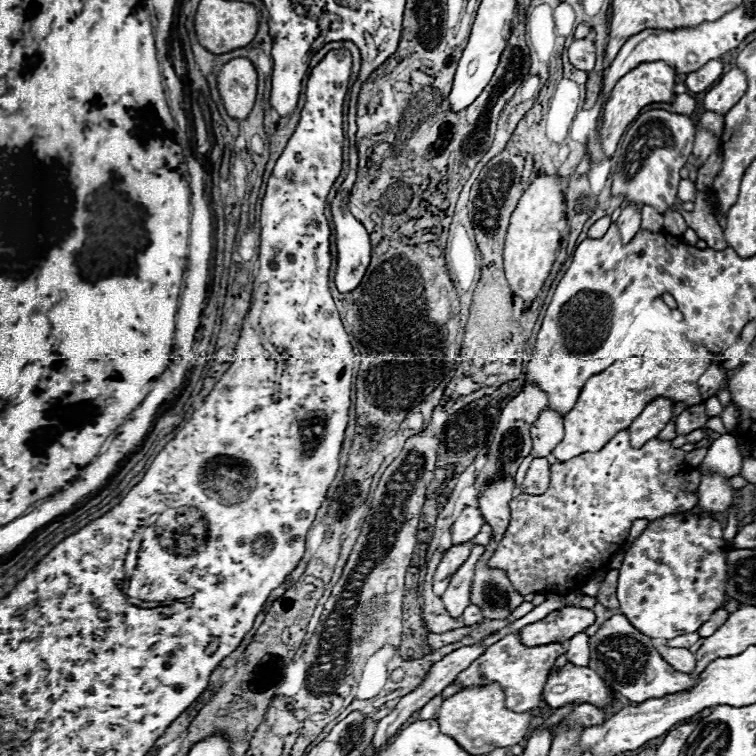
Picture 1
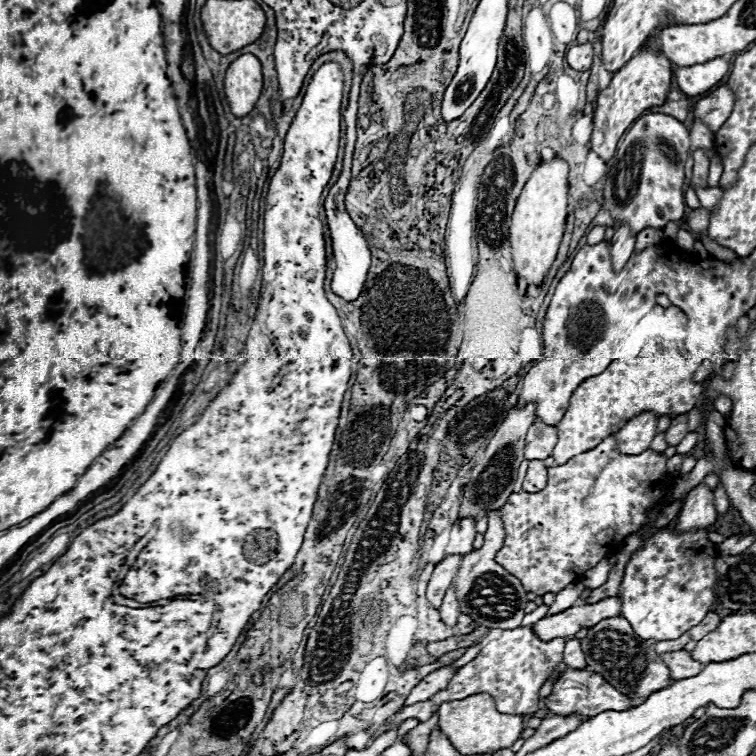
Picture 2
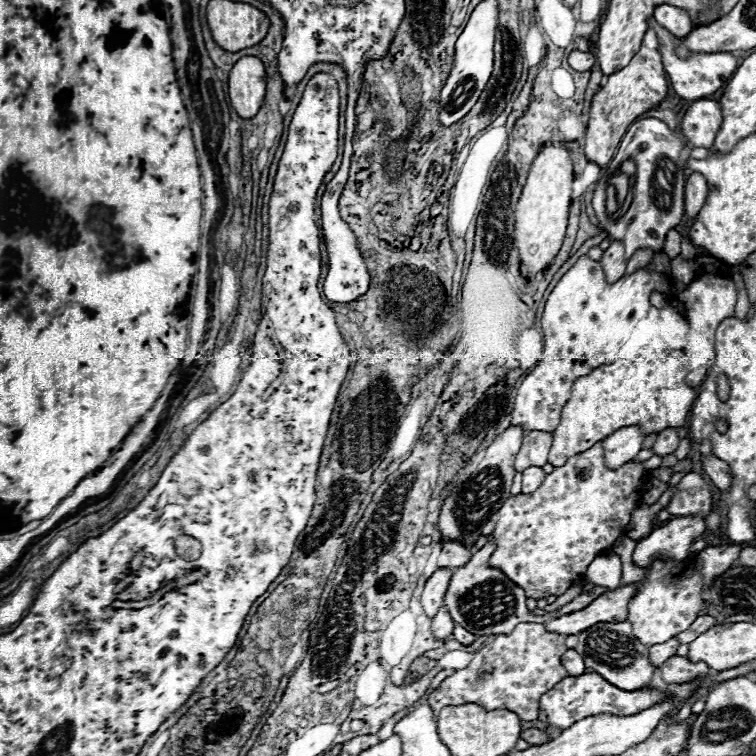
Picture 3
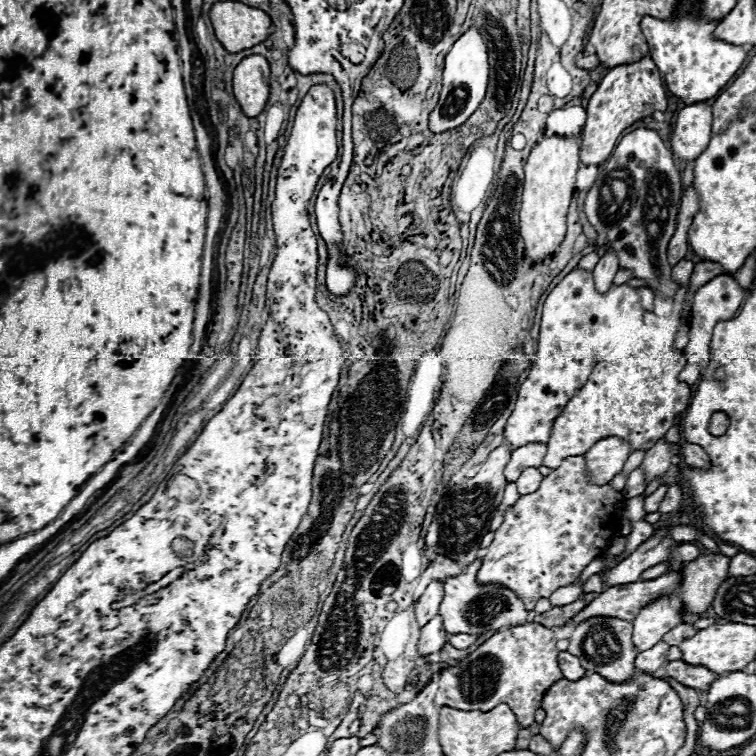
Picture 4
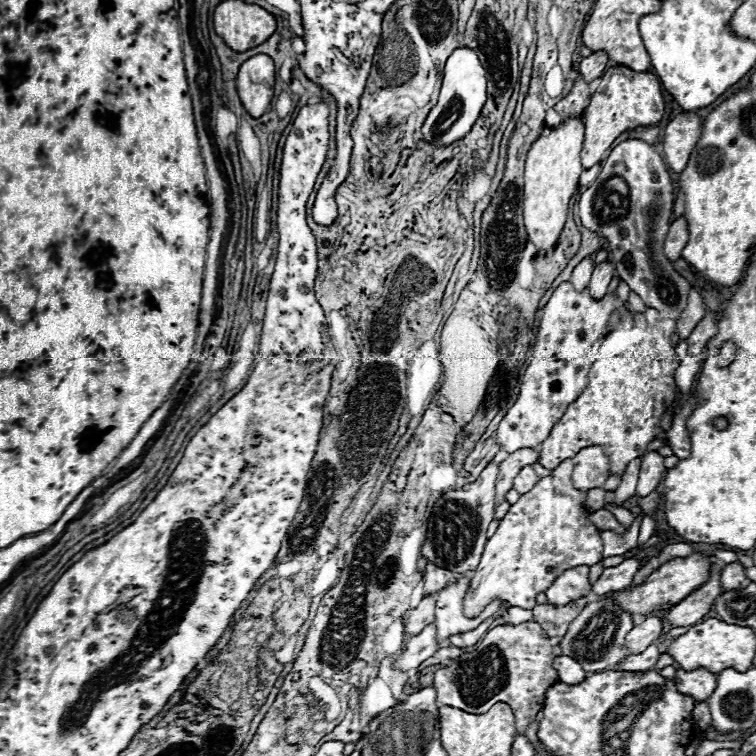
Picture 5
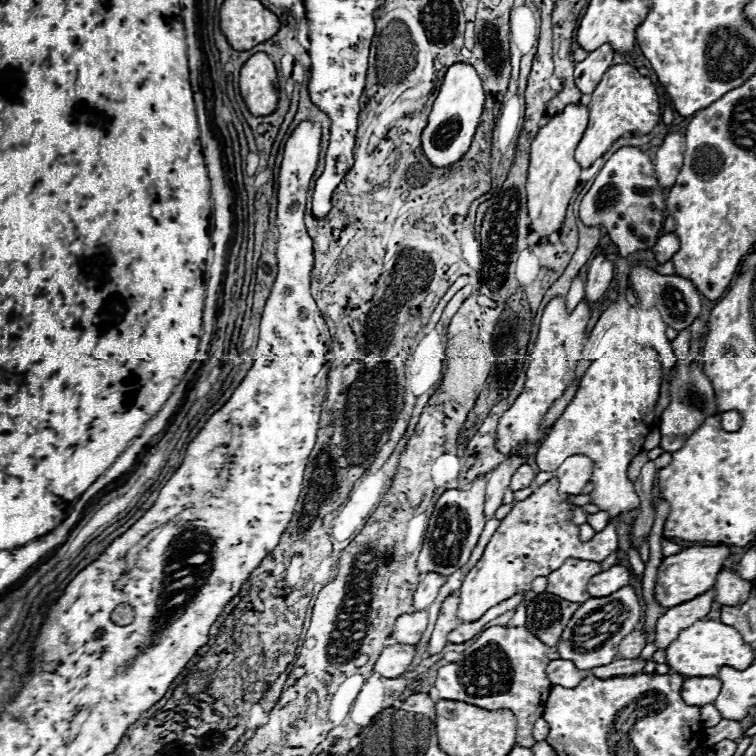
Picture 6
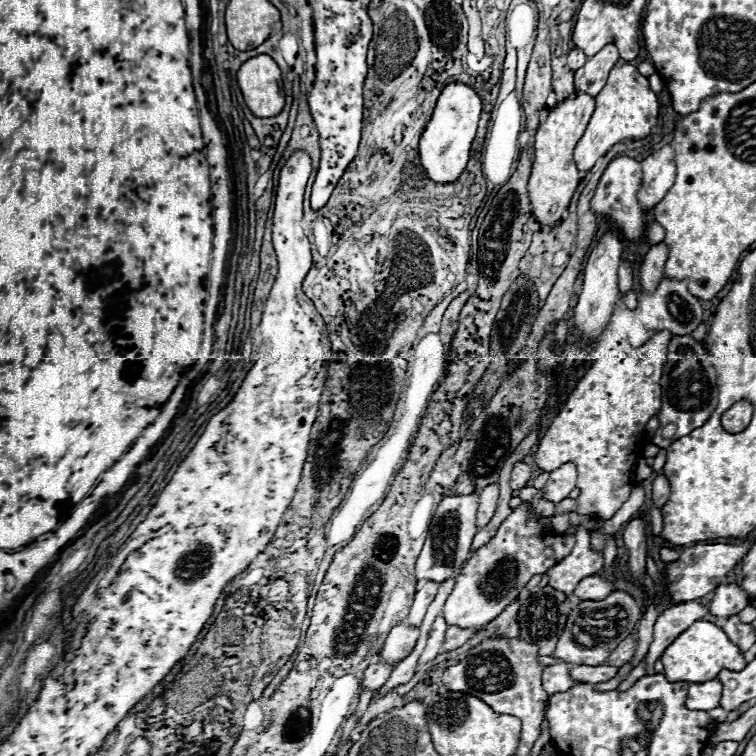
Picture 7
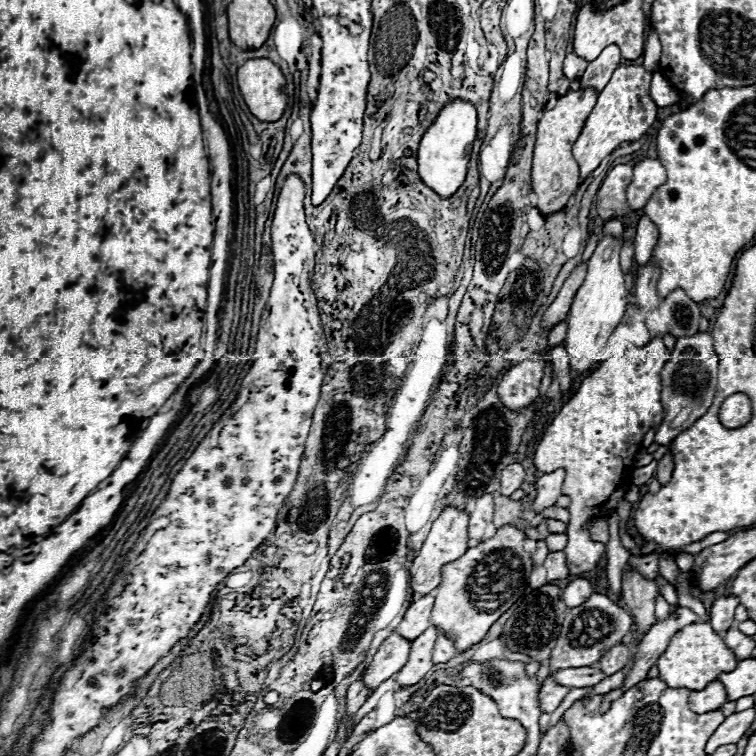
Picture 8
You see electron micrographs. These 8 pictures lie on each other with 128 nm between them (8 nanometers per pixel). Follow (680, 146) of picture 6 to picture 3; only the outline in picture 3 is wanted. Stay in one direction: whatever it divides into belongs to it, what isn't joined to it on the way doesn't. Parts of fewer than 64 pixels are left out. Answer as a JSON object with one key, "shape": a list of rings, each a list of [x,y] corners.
{"shape":[[[696,100],[682,118],[682,134],[694,148],[710,148],[722,122],[718,100]]]}

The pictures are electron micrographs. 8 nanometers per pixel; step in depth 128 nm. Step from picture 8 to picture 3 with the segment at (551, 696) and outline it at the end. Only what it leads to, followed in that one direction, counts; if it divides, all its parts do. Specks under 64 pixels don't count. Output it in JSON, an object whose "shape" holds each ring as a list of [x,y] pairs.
{"shape":[[[566,650],[562,656],[562,666],[568,670],[570,676],[580,676],[584,674],[584,660],[580,658],[580,654],[576,650]]]}

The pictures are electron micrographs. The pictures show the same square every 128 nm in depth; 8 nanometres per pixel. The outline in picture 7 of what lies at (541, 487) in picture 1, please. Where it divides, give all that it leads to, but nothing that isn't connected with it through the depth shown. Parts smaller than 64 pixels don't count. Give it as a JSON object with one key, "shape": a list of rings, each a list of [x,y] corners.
{"shape":[[[524,462],[514,464],[514,470],[510,474],[510,488],[512,490],[520,490],[526,486],[526,482],[530,480],[530,466]]]}

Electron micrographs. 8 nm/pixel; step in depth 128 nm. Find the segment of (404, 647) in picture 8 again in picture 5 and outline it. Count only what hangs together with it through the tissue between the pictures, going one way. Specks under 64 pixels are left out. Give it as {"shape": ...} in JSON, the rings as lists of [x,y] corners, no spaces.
{"shape":[[[426,596],[418,608],[414,608],[412,612],[406,614],[406,622],[404,622],[404,632],[408,636],[416,636],[420,634],[420,630],[424,630],[424,626],[434,622],[434,604],[436,604],[436,596]]]}

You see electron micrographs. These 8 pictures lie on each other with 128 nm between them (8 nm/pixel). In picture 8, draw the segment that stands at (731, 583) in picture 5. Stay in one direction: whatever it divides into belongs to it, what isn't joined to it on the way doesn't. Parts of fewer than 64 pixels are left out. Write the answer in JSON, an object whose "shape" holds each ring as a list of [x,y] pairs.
{"shape":[[[722,596],[712,604],[710,610],[710,624],[718,634],[724,634],[734,624],[734,610],[740,604],[738,598],[734,596]]]}

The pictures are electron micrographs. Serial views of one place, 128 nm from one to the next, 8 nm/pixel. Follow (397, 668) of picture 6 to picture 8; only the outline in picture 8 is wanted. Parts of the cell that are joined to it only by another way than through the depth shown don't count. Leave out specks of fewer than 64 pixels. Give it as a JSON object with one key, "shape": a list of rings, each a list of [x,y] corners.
{"shape":[[[358,678],[354,684],[350,684],[348,692],[346,692],[346,710],[344,710],[344,716],[342,716],[342,722],[350,716],[356,714],[356,710],[366,702],[368,698],[368,688],[362,684],[362,678]]]}

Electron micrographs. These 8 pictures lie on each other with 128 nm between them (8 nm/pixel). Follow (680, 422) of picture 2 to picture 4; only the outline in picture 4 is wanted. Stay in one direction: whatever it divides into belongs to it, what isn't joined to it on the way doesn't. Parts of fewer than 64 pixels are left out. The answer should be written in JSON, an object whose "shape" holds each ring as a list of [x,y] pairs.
{"shape":[[[658,440],[650,450],[646,450],[644,454],[644,460],[642,460],[642,470],[644,470],[644,478],[646,478],[646,484],[650,484],[652,480],[660,478],[666,474],[666,470],[670,468],[670,444],[662,440]]]}

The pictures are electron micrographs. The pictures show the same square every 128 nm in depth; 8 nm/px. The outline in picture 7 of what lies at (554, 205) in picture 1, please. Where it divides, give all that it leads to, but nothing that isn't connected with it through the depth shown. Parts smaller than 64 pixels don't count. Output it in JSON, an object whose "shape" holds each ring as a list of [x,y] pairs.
{"shape":[[[580,92],[576,96],[570,96],[558,102],[550,110],[546,122],[542,122],[536,132],[534,166],[532,166],[530,182],[528,182],[528,194],[530,194],[532,214],[542,226],[554,226],[562,218],[564,210],[568,208],[578,188],[580,176],[572,160],[572,150],[576,142],[580,140],[580,134],[584,134],[588,126],[588,118],[592,118],[592,110],[594,110],[594,98]]]}

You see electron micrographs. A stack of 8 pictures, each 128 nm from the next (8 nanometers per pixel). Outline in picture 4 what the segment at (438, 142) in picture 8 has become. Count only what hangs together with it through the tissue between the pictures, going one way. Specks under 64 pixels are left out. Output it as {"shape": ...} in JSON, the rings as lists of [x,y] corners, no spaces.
{"shape":[[[470,28],[468,32],[464,32],[454,42],[452,50],[446,56],[444,84],[442,84],[442,92],[440,92],[440,102],[430,112],[430,120],[428,120],[430,132],[440,134],[440,132],[446,132],[446,130],[454,130],[472,116],[476,106],[480,106],[480,102],[484,100],[486,86],[488,86],[488,70],[490,70],[488,52],[486,52],[486,46],[482,42],[482,36],[478,34],[476,28]]]}

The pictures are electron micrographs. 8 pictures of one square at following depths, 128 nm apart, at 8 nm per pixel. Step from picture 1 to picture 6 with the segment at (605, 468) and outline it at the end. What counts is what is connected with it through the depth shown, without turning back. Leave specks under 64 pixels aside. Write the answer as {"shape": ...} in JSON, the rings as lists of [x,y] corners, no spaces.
{"shape":[[[552,478],[536,488],[532,496],[516,502],[516,506],[502,518],[482,558],[466,574],[458,590],[460,620],[474,622],[516,592],[528,592],[534,578],[548,576],[552,570],[560,568],[566,558],[602,562],[610,552],[618,550],[618,532],[596,532],[590,542],[580,542],[578,526],[570,522],[570,514],[576,506],[566,504],[566,498],[568,494],[558,494],[558,480]]]}

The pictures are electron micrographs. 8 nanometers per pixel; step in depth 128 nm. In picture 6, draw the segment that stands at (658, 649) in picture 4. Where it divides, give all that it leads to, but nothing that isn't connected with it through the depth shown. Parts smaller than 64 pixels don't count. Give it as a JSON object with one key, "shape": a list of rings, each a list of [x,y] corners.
{"shape":[[[614,660],[610,662],[608,666],[598,666],[598,668],[592,668],[592,670],[584,670],[580,672],[582,676],[596,676],[596,678],[614,678],[614,676],[620,676],[620,674],[638,674],[642,668],[644,668],[646,660]]]}

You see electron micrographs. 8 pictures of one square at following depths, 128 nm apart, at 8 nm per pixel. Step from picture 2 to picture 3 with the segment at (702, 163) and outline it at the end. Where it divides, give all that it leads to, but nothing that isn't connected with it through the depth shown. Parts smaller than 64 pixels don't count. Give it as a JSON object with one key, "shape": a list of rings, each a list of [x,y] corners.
{"shape":[[[698,172],[688,176],[686,194],[684,194],[684,212],[688,218],[694,218],[702,210],[702,206],[706,202],[706,194],[708,194],[708,184],[706,184],[704,176]]]}

